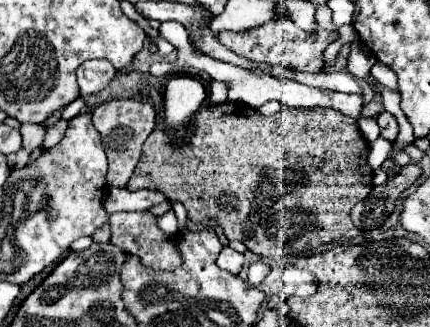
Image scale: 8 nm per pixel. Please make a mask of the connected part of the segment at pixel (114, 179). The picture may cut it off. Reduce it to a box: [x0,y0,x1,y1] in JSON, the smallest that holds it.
[93,101,155,189]

